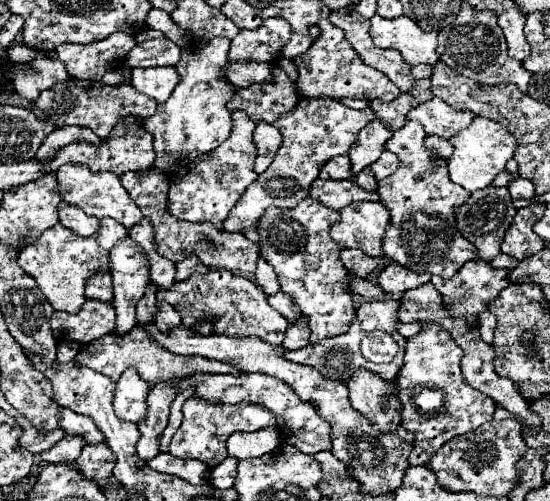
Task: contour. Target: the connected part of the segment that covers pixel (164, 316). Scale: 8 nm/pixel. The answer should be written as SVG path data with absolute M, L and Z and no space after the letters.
M158 302L158 318L156 318L154 324L158 326L158 330L168 332L168 330L180 326L182 324L182 318L180 318L180 314L170 304Z

